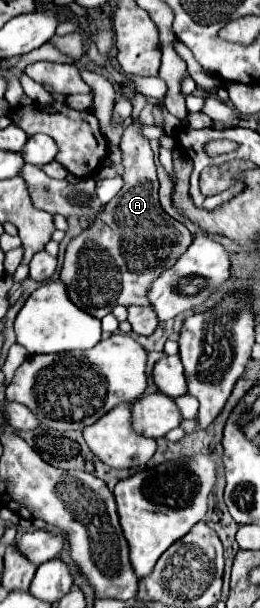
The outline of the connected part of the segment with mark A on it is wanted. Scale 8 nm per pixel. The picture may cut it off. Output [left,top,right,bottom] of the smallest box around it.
[60,125,192,319]

